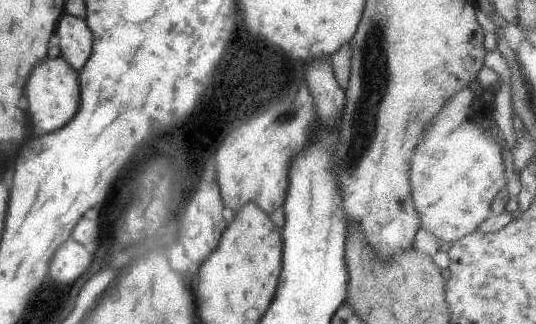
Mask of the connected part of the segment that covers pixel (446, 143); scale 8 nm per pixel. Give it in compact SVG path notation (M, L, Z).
M465 87L448 98L438 113L424 124L420 141L416 144L416 150L412 150L410 158L408 182L419 228L424 229L440 243L452 244L465 235L474 233L478 225L491 216L490 205L494 202L497 192L507 182L499 140L479 126L470 111L475 96L473 91Z

